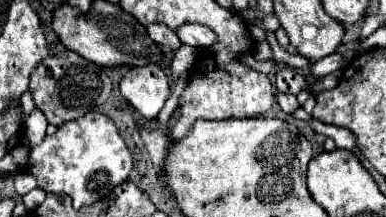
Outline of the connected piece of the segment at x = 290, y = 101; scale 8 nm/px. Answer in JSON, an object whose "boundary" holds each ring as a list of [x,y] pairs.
{"boundary":[[[277,92],[277,102],[279,102],[279,106],[281,106],[281,110],[283,110],[285,114],[293,114],[293,112],[299,108],[295,94],[283,94],[283,92]]]}

